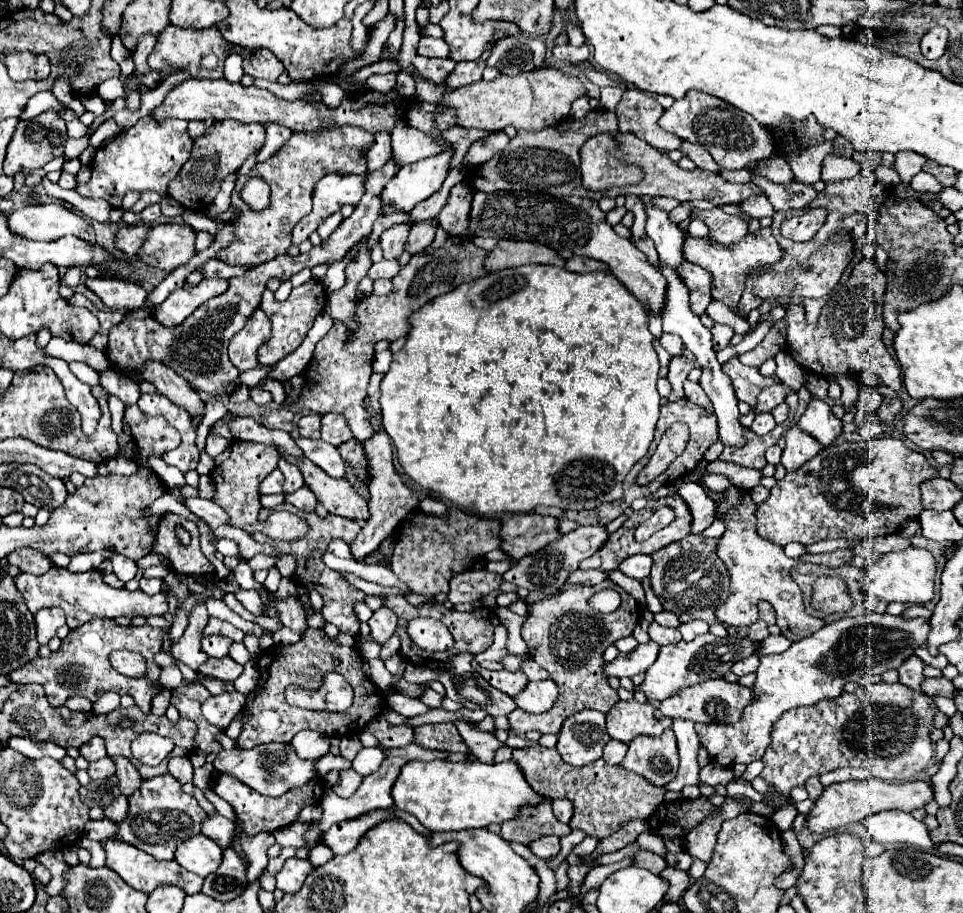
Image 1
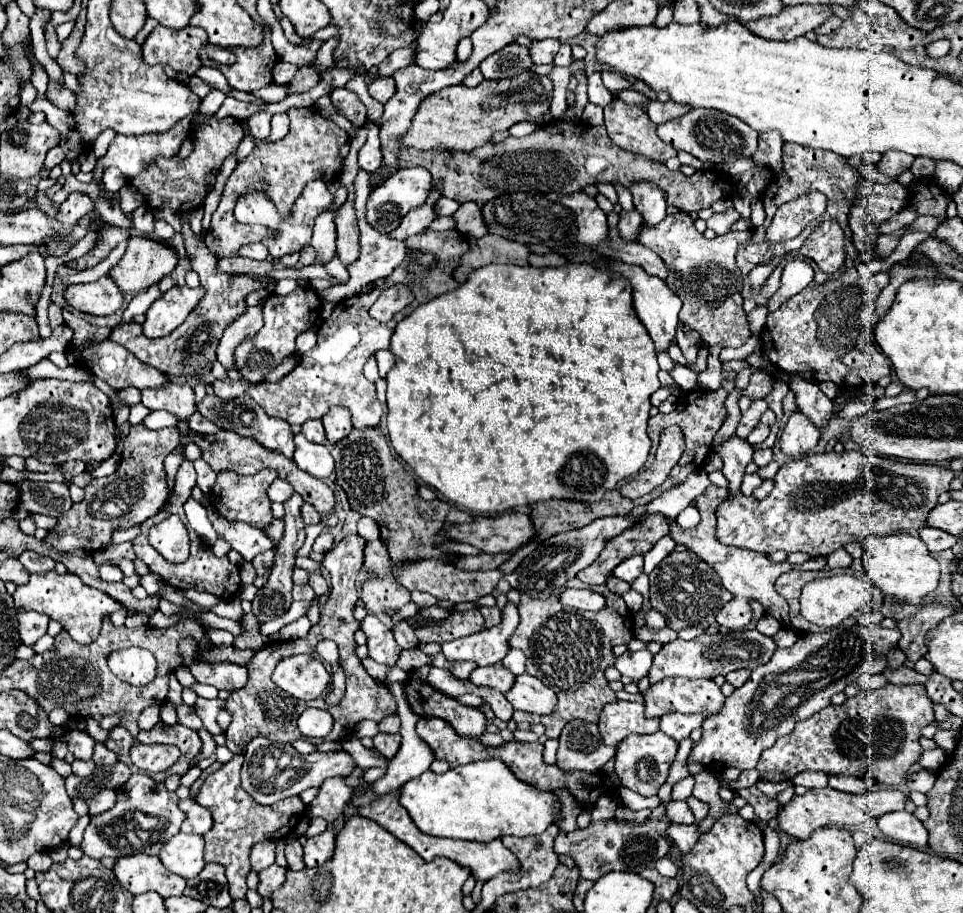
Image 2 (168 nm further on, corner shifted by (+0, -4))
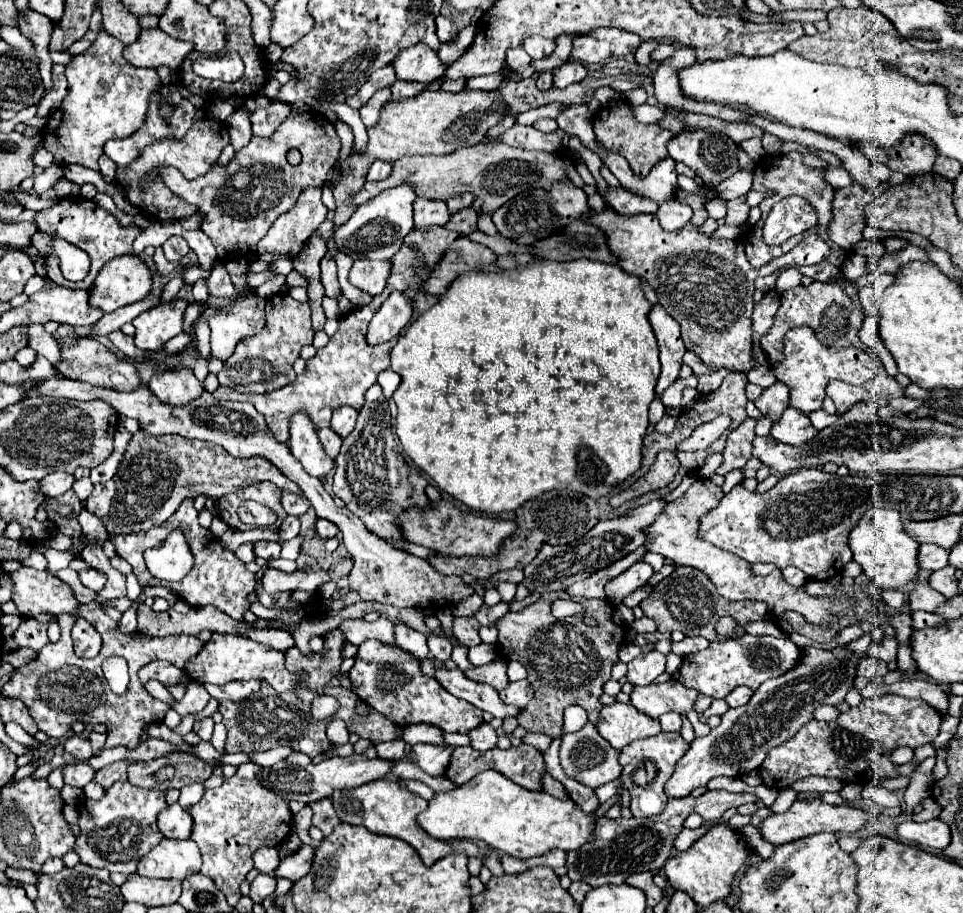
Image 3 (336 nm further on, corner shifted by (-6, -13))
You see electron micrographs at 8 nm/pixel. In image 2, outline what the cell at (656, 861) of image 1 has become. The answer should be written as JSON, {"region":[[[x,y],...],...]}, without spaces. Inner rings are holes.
{"region":[[[647,817],[643,823],[619,821],[619,819],[609,819],[607,823],[601,823],[601,821],[589,823],[587,829],[575,829],[571,833],[559,831],[559,835],[555,837],[555,853],[573,857],[581,877],[591,881],[597,881],[609,871],[641,873],[647,867],[655,867],[655,859],[659,861],[669,855],[671,847],[665,833],[669,825],[671,821],[667,817],[661,817],[661,819]],[[623,833],[625,833],[625,845],[623,845]]]}

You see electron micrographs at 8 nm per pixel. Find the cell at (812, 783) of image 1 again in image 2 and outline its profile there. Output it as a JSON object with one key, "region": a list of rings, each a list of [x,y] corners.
{"region":[[[805,771],[805,773],[799,773],[797,777],[793,777],[791,783],[793,785],[805,785],[807,789],[819,789],[819,787],[827,787],[827,779],[829,779],[829,775],[825,775],[825,773]]]}

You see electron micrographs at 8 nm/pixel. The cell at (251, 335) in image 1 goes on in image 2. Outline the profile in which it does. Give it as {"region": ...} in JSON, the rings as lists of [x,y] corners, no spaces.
{"region":[[[261,305],[247,307],[245,313],[243,313],[241,317],[237,317],[237,321],[233,321],[233,323],[225,329],[225,333],[223,333],[223,337],[221,337],[221,341],[219,341],[219,345],[217,345],[217,359],[219,359],[219,363],[221,363],[223,367],[227,367],[227,369],[233,369],[233,365],[235,365],[235,361],[233,361],[233,351],[235,351],[235,347],[237,347],[243,339],[253,337],[261,327],[263,327]]]}

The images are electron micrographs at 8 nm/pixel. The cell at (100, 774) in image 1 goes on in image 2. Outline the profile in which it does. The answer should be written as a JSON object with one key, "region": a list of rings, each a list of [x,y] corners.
{"region":[[[75,759],[75,761],[71,763],[71,769],[73,769],[73,775],[77,775],[77,777],[91,777],[95,765],[93,765],[93,761]]]}

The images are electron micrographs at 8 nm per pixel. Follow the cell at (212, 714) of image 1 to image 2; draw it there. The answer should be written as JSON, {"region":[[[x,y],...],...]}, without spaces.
{"region":[[[197,699],[197,703],[195,703],[197,715],[201,717],[203,727],[205,727],[211,735],[221,733],[221,727],[217,725],[215,719],[217,719],[219,711],[223,711],[223,705],[225,705],[225,701],[221,701],[221,699]]]}

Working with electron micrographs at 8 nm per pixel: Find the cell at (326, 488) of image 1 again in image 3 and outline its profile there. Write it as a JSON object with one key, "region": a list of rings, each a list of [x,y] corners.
{"region":[[[135,432],[117,472],[119,474],[109,482],[95,484],[93,494],[85,500],[85,506],[93,506],[93,514],[105,524],[109,536],[133,534],[161,526],[179,508],[183,498],[197,498],[199,494],[221,498],[263,480],[277,484],[281,490],[303,494],[295,482],[263,458],[233,458],[213,442],[189,440],[177,434],[151,436]]]}

